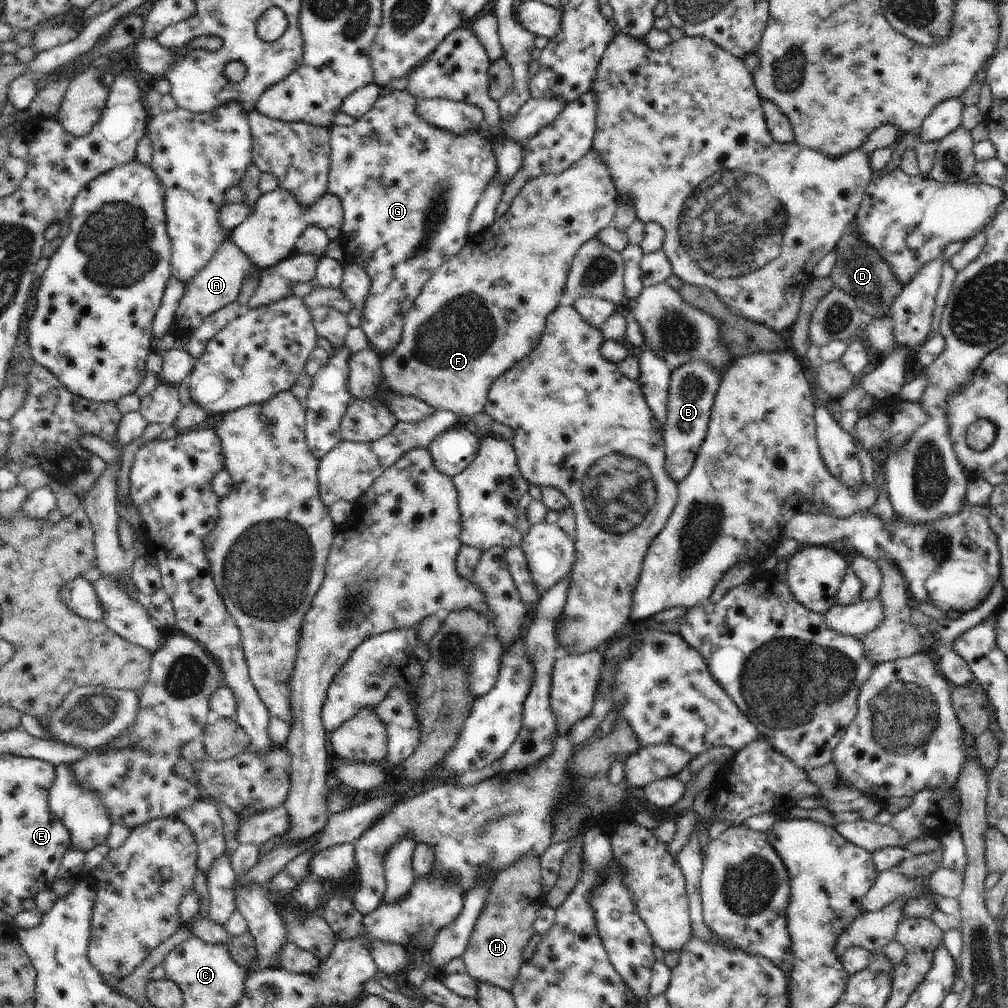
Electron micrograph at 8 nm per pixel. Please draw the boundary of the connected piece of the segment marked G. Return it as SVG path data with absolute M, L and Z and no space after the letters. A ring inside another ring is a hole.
M406 89L403 91L392 90L385 96L380 96L372 105L372 108L364 116L361 116L352 126L335 125L330 128L330 146L331 155L329 166L329 183L327 192L335 194L340 199L343 208L343 225L340 240L345 249L344 264L356 263L365 268L366 274L371 278L371 285L368 296L363 306L362 320L359 324L366 333L372 346L376 346L376 350L380 352L391 353L400 342L403 331L404 317L412 308L416 297L420 294L422 287L432 278L432 275L444 264L451 256L458 254L464 245L470 240L470 219L478 202L482 198L484 191L490 181L497 174L497 158L494 154L495 142L490 135L483 135L480 130L466 131L461 135L456 135L452 131L444 131L435 127L432 123L427 123L419 116L416 105L418 99L412 96ZM472 160L480 160L480 166L476 172L472 172L469 164Z

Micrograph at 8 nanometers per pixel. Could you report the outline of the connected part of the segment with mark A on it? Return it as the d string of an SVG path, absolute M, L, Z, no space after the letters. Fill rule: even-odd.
M231 238L229 241L222 241L209 263L197 275L194 275L193 279L184 284L183 295L174 311L173 324L168 333L187 336L197 329L206 320L206 317L236 301L244 279L252 271L256 271L256 267L253 266L248 256L238 248L238 245L234 244Z

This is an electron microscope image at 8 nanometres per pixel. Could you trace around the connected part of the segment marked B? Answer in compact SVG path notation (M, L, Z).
M705 362L688 363L671 371L668 412L663 441L665 470L677 482L682 482L694 466L696 455L707 435L711 408L721 380L719 370Z

